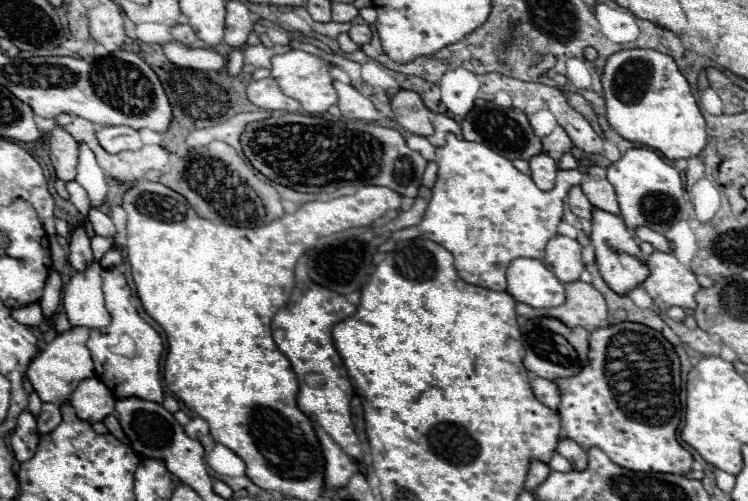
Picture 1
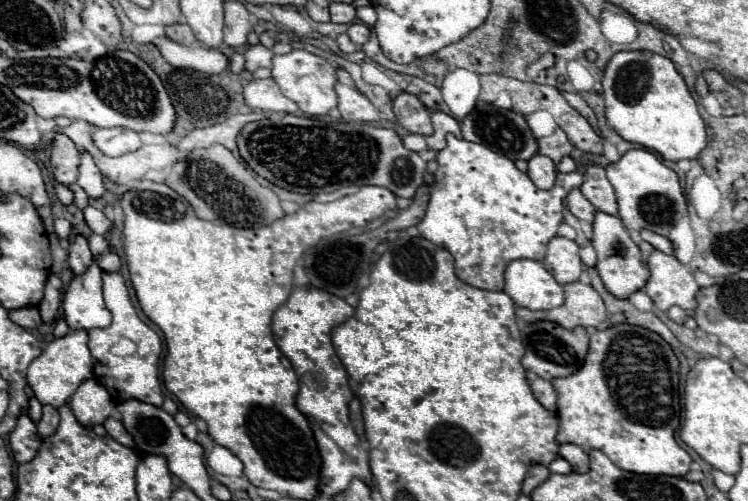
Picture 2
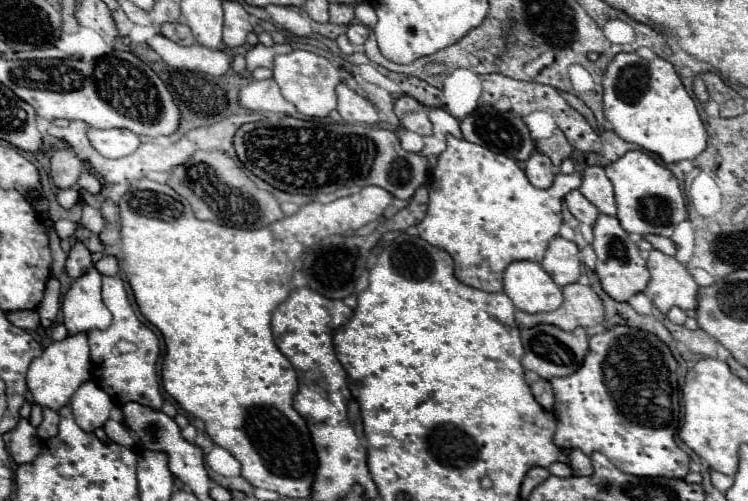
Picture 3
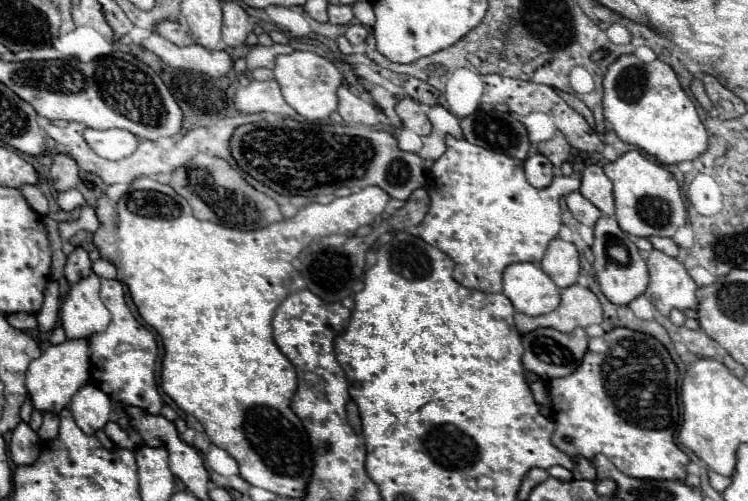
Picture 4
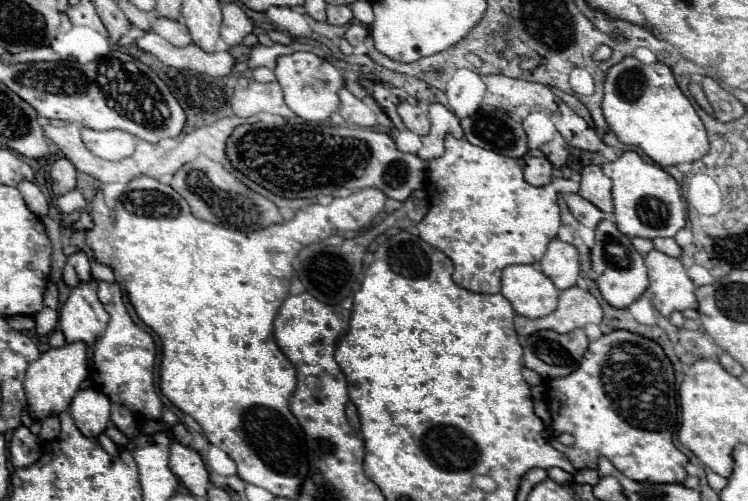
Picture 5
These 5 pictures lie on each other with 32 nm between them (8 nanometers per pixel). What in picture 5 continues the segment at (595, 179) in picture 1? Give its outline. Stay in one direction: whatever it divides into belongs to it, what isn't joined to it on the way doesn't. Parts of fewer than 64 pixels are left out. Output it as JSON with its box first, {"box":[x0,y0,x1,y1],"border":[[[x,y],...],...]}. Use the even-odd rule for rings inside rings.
{"box":[580,164,612,214],"border":[[[596,164],[584,166],[580,172],[580,196],[592,202],[596,208],[600,208],[604,214],[612,214],[612,180],[604,176],[602,168]]]}

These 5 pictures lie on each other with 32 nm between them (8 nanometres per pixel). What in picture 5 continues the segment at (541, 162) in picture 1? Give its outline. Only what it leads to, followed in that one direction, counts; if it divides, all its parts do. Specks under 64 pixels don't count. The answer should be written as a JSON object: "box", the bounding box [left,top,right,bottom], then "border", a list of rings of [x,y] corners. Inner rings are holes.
{"box":[524,158,554,186],"border":[[[526,158],[526,166],[524,166],[524,178],[528,184],[532,186],[546,186],[552,180],[554,168],[546,158]]]}

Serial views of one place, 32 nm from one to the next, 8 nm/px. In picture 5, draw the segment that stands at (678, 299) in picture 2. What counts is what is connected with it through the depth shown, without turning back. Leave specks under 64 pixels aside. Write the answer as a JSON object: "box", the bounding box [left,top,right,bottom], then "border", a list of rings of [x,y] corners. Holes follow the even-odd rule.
{"box":[644,250,698,318],"border":[[[652,250],[644,258],[644,264],[650,278],[650,286],[644,296],[650,298],[650,302],[662,316],[670,318],[674,310],[684,312],[686,308],[698,306],[694,294],[696,286],[688,278],[686,268],[678,258],[666,256],[660,250]]]}

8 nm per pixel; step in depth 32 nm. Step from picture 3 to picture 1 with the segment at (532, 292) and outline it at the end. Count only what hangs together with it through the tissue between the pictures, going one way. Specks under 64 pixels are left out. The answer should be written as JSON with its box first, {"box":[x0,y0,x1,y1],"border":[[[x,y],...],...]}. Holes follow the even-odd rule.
{"box":[506,258,566,308],"border":[[[516,258],[506,272],[506,292],[532,308],[560,306],[566,298],[564,284],[546,268],[542,260]]]}

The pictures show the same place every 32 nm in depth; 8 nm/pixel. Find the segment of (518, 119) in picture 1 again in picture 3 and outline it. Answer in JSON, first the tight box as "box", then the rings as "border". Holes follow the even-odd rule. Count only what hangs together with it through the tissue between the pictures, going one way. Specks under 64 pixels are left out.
{"box":[460,106,534,160],"border":[[[478,106],[470,116],[466,116],[462,122],[460,122],[460,128],[462,128],[462,134],[468,142],[474,142],[474,144],[480,144],[492,152],[498,152],[498,154],[504,154],[508,158],[514,158],[514,160],[528,160],[532,150],[534,150],[534,142],[530,138],[530,132],[526,128],[526,124],[522,122],[522,118],[518,118],[514,112],[500,112],[492,106]]]}

